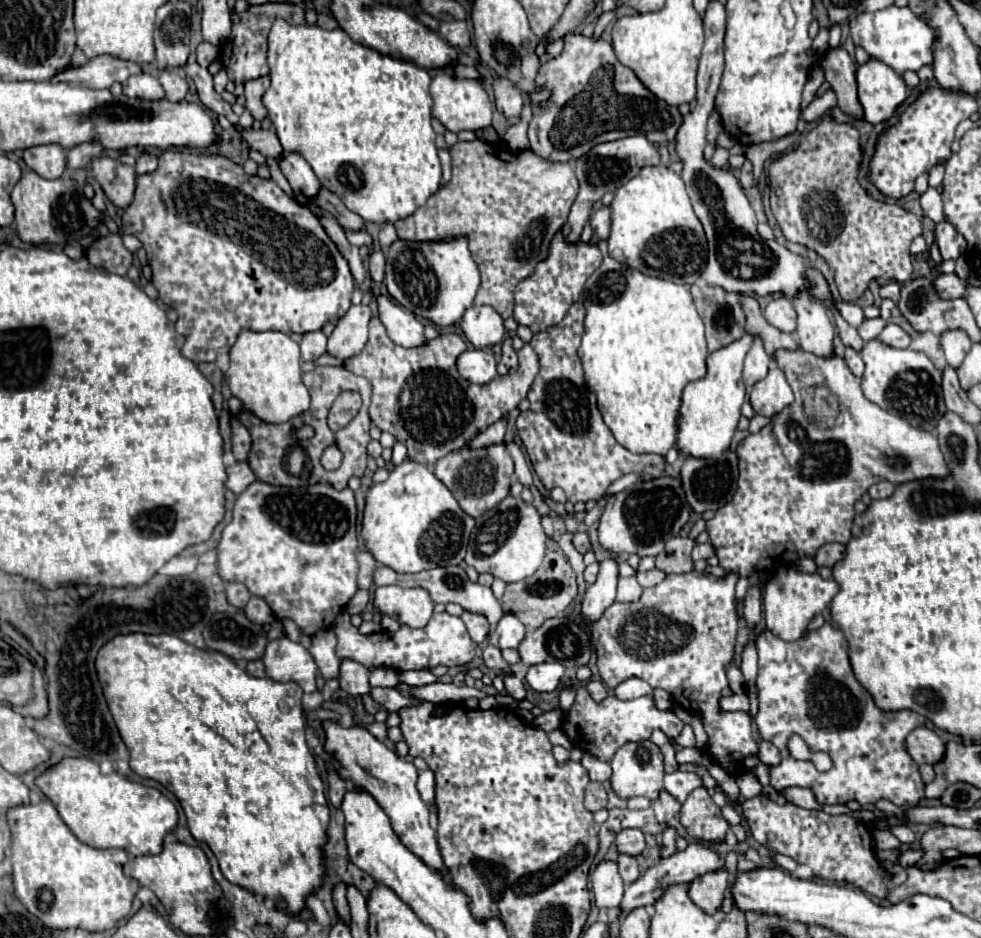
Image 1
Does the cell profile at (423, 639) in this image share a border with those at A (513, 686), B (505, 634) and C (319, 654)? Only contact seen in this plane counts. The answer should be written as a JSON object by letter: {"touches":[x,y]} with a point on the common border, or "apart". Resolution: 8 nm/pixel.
{"A":"apart","B":"apart","C":{"touches":[336,644]}}

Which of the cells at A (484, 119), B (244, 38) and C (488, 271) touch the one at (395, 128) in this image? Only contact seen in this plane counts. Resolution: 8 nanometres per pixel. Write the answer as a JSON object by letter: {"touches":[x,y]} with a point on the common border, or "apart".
{"A":{"touches":[431,98]},"B":{"touches":[268,36]},"C":{"touches":[419,207]}}

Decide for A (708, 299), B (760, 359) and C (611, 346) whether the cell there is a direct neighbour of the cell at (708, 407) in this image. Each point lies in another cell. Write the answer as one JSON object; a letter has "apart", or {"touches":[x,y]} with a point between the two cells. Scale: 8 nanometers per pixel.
{"A":{"touches":[727,343]},"B":{"touches":[742,366]},"C":{"touches":[681,397]}}

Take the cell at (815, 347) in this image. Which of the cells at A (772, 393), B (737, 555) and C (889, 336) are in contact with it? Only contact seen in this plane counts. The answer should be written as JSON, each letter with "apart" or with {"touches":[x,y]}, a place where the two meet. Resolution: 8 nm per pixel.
{"A":"apart","B":{"touches":[815,354]},"C":"apart"}

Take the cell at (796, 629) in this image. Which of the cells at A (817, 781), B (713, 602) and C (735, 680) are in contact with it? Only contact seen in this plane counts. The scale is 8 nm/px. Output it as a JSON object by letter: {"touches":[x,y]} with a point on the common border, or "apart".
{"A":{"touches":[781,638]},"B":"apart","C":"apart"}

